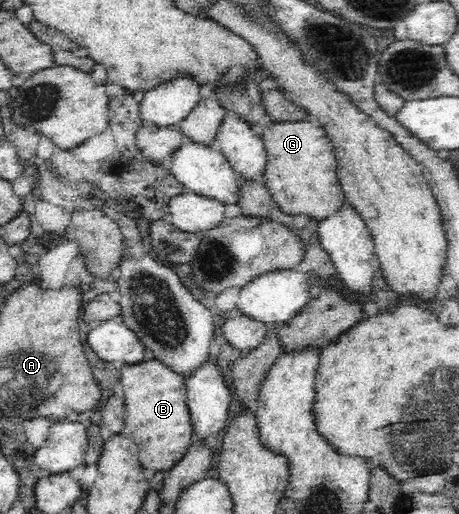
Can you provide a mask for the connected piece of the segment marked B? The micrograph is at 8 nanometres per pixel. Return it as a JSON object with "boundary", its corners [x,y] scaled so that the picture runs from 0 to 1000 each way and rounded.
{"boundary":[[[329,695],[305,708],[270,710],[264,718],[270,753],[272,831],[266,844],[281,846],[305,881],[305,905],[342,922],[368,918],[401,893],[418,852],[418,815],[405,786],[403,733],[370,720]]]}

